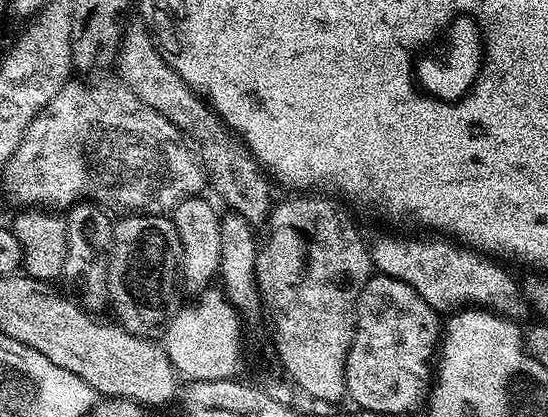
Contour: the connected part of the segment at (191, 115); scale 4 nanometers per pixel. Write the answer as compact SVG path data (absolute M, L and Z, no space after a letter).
M136 20L128 27L124 27L121 35L120 46L117 47L115 69L119 77L120 85L125 86L147 108L155 108L171 124L175 124L186 139L195 141L195 149L201 159L202 166L211 175L211 190L218 194L229 205L232 213L243 216L243 220L249 222L254 228L264 227L269 220L271 201L269 202L270 179L263 171L261 164L250 153L248 146L234 134L221 118L214 113L212 107L200 94L195 93L185 83L183 76L175 72L163 60L163 56L157 51L157 43L149 33L146 23Z

